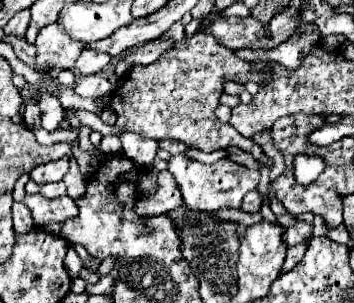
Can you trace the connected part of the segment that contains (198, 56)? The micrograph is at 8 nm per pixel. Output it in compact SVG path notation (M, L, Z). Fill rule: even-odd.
M197 31L193 37L183 39L165 51L151 65L133 65L131 71L119 81L117 89L111 95L109 107L117 113L115 127L131 133L139 133L147 139L175 139L189 147L197 147L205 153L215 149L239 147L251 151L257 161L273 165L261 147L253 139L245 139L231 125L215 121L215 109L223 93L223 81L243 81L243 83L269 83L273 73L269 69L257 69L253 63L243 61L235 51L219 45L215 37L207 31Z

